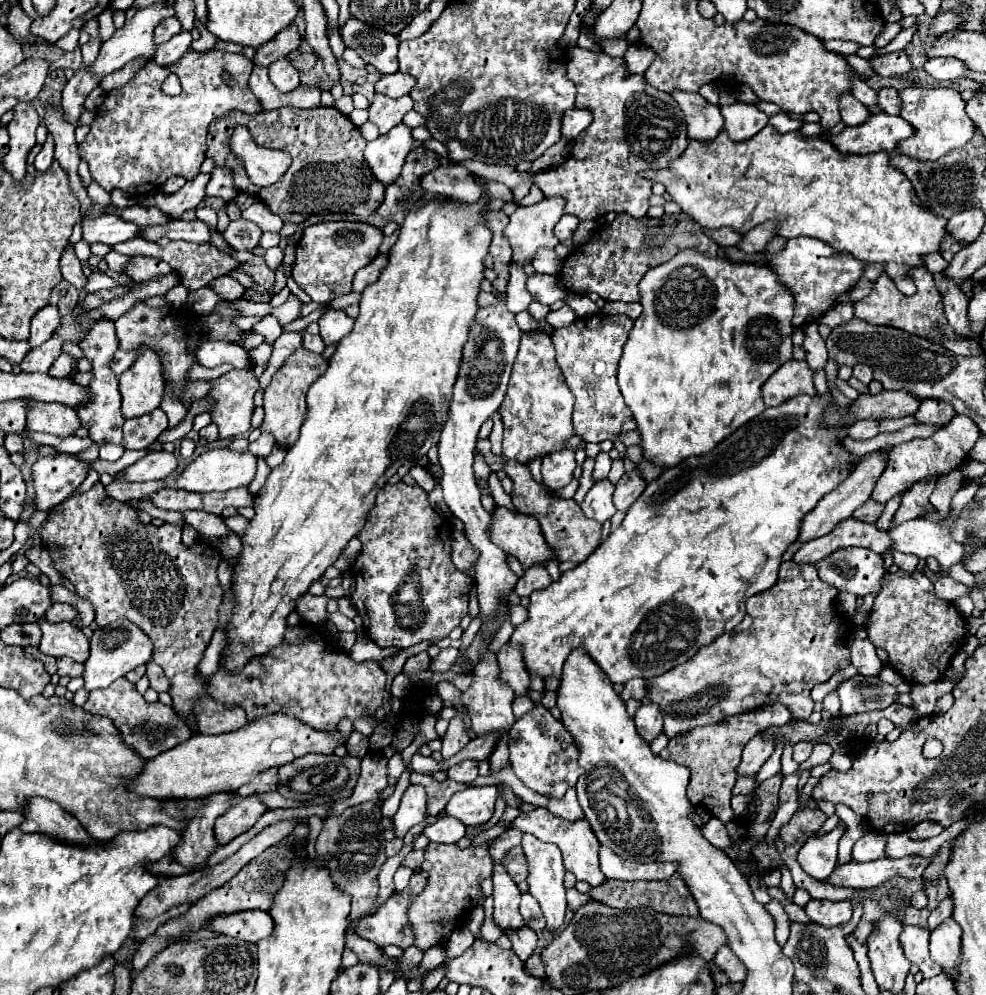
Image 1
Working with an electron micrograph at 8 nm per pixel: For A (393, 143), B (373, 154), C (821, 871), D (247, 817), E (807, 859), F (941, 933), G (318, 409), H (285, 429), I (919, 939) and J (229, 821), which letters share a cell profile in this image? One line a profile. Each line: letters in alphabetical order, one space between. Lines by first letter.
A B
C E
D J
F
G
H
I

